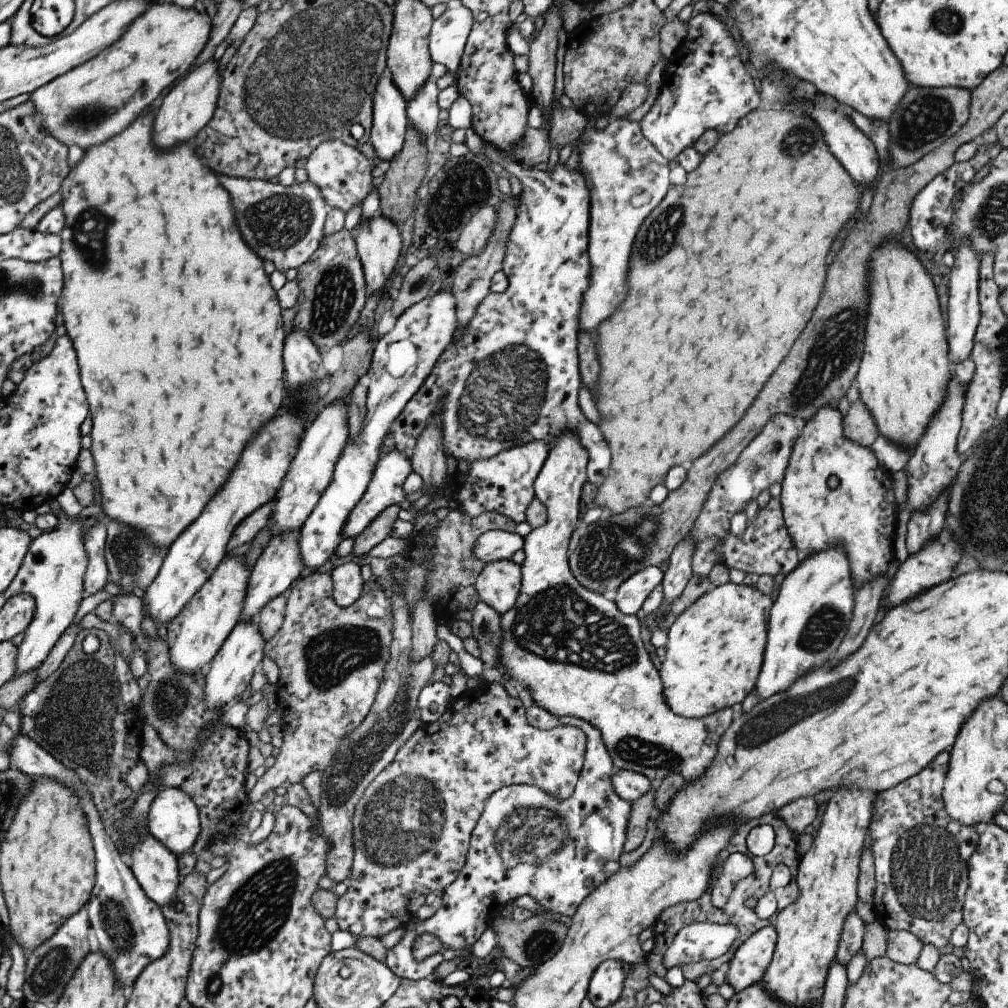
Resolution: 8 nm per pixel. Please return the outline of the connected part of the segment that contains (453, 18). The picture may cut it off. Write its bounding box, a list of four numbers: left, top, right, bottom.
[428,8,471,74]

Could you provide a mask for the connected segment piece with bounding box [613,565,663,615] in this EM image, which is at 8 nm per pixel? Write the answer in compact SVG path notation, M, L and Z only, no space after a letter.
M653 565L644 566L634 572L615 589L615 606L623 615L635 615L641 608L644 598L660 584L662 576L661 569Z

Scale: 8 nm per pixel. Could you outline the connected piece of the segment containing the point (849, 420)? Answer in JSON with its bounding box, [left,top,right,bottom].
[842,399,878,447]

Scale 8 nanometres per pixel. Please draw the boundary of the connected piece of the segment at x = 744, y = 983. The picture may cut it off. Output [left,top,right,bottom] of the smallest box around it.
[725,924,776,993]

